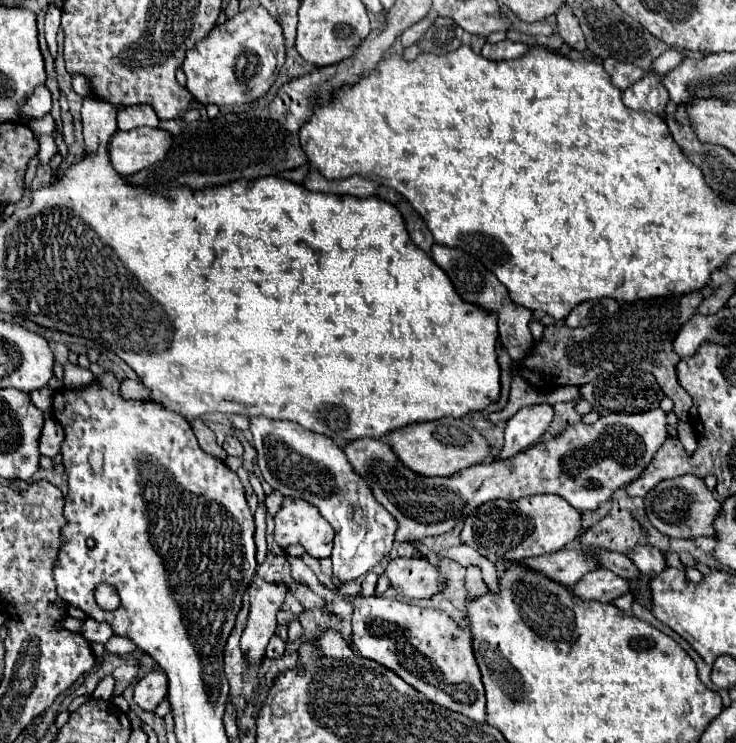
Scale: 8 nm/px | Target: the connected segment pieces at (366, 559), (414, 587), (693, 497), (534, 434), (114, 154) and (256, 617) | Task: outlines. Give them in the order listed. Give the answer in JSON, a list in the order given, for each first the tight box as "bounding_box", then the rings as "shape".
[{"bounding_box":[250,418,398,582],"shape":[[[250,418],[250,432],[254,436],[254,448],[258,452],[256,460],[260,466],[260,472],[264,480],[278,492],[282,492],[286,498],[300,498],[310,504],[314,504],[320,514],[330,522],[330,526],[336,532],[334,538],[334,550],[332,550],[332,564],[334,564],[334,576],[342,582],[350,582],[358,576],[368,574],[372,568],[380,564],[384,556],[390,554],[394,536],[398,530],[396,518],[384,506],[374,498],[368,482],[360,478],[340,446],[332,438],[324,438],[322,434],[308,434],[302,426],[296,426],[294,422],[272,422],[270,418]]]},{"bounding_box":[384,558,440,598],"shape":[[[420,558],[390,560],[384,574],[390,586],[404,598],[430,598],[440,592],[438,570]]]},{"bounding_box":[646,474,720,538],"shape":[[[686,474],[678,476],[674,480],[658,482],[646,496],[646,516],[652,526],[656,526],[662,534],[672,538],[696,538],[696,536],[714,536],[712,530],[712,518],[716,516],[716,510],[720,510],[720,500],[714,498],[714,494],[706,488],[704,480]]]},{"bounding_box":[494,404,552,460],"shape":[[[534,404],[518,410],[508,422],[506,422],[506,444],[500,450],[500,454],[494,460],[508,460],[520,450],[526,450],[528,446],[536,444],[540,436],[548,430],[552,422],[552,406],[550,404]]]},{"bounding_box":[110,128,172,176],"shape":[[[134,128],[130,132],[116,130],[110,140],[110,160],[112,160],[114,170],[120,172],[122,176],[136,174],[136,172],[152,166],[154,162],[162,160],[164,154],[168,152],[170,144],[172,144],[172,134],[162,128]]]},{"bounding_box":[240,578,288,666],"shape":[[[260,578],[252,580],[250,590],[250,616],[248,626],[242,632],[240,648],[244,652],[244,660],[248,666],[258,666],[264,658],[266,646],[276,630],[276,612],[284,604],[284,596],[288,586],[284,582],[260,582]]]}]

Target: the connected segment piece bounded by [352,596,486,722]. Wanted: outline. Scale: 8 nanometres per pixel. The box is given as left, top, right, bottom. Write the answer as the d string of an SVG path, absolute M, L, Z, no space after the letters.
M358 596L352 608L352 648L356 654L388 666L388 670L396 672L432 702L460 712L470 720L486 722L484 686L468 630L456 626L440 610L420 608L386 596Z

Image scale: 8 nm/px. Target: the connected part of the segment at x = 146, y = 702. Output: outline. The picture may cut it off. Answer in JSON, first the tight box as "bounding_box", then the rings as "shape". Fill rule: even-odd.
{"bounding_box":[134,670,168,712],"shape":[[[154,670],[146,674],[134,688],[134,702],[148,712],[154,712],[156,706],[166,698],[168,682],[164,678],[164,672]]]}

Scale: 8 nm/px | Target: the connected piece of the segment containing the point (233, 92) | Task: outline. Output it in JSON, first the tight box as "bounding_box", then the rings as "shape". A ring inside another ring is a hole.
{"bounding_box":[182,6,284,104],"shape":[[[256,6],[256,8],[246,8],[242,12],[238,12],[234,18],[230,18],[228,22],[216,26],[208,38],[200,40],[192,50],[188,50],[184,62],[182,62],[182,70],[188,78],[186,88],[192,92],[192,96],[202,102],[202,104],[246,104],[252,102],[256,98],[260,98],[262,94],[268,92],[268,88],[272,86],[272,82],[276,80],[276,72],[282,68],[284,64],[284,34],[282,34],[282,26],[278,24],[276,18],[272,18],[268,14],[266,8]]]}

